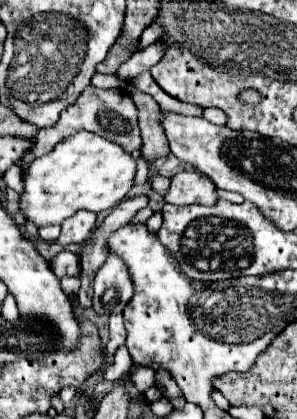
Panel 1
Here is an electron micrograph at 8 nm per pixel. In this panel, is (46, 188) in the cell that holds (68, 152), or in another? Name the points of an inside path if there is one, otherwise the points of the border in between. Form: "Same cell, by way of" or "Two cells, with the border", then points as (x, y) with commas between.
Same cell, by way of (58, 170)

